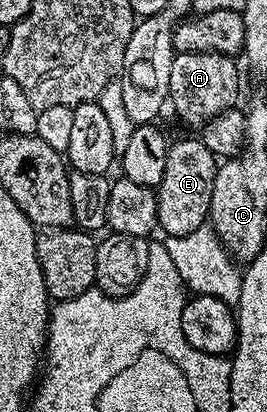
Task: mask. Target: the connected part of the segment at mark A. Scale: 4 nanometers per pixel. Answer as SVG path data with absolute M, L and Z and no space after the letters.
M217 52L174 54L171 81L168 83L169 101L183 122L197 129L203 127L211 117L217 117L222 111L238 104L241 81L237 64L234 58Z

